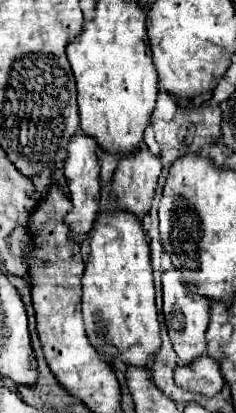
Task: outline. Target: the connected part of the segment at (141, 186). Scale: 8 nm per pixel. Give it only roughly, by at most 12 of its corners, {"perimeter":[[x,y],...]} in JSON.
{"perimeter":[[149,148],[119,158],[111,200],[149,212],[161,160]]}

